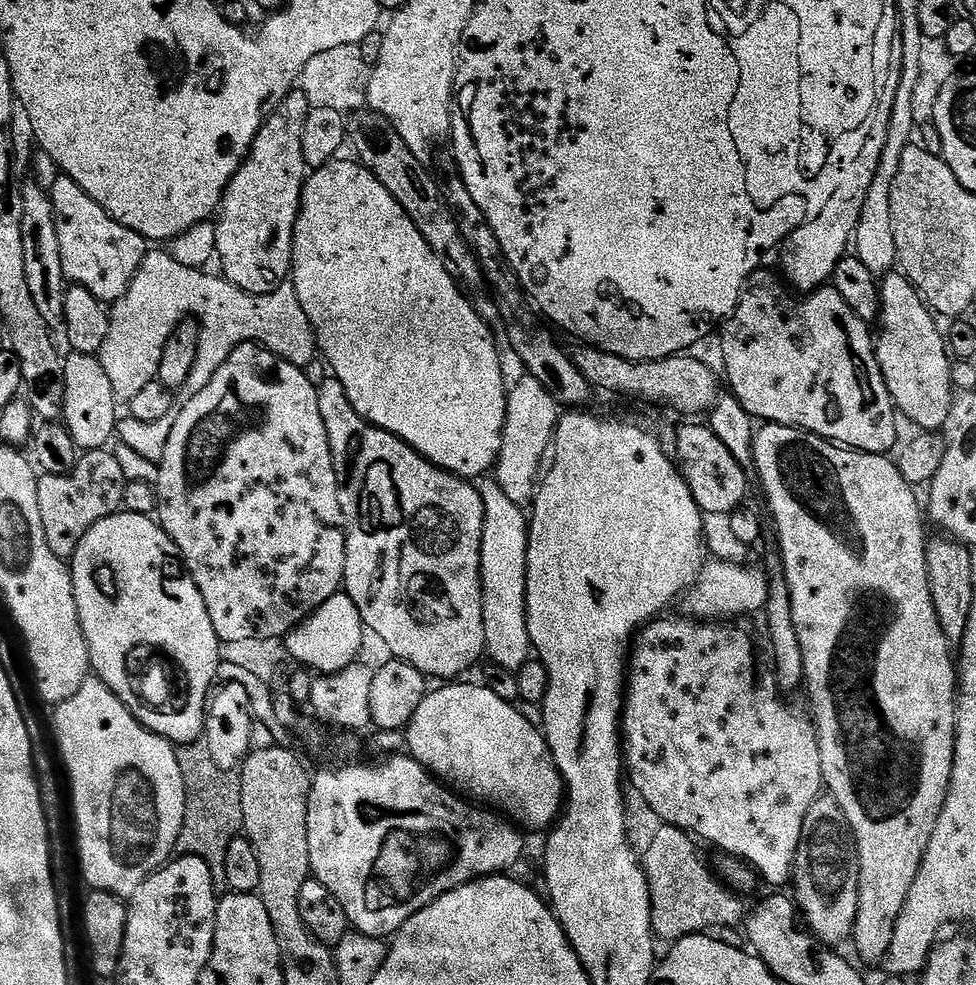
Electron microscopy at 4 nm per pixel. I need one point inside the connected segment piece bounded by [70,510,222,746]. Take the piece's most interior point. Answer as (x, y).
(131, 587)

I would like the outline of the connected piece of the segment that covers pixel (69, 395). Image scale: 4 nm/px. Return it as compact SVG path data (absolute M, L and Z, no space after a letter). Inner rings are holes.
M72 354L64 362L64 381L66 382L66 402L64 403L64 427L72 435L73 442L80 450L100 450L105 447L108 439L113 439L118 428L116 407L118 401L114 394L114 386L110 386L110 378L106 378L106 370L99 359L92 354Z

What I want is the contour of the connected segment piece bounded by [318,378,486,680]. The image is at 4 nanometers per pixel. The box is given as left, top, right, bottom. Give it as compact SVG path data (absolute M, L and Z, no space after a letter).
M335 378L319 381L318 384L318 410L322 410L322 422L326 422L326 434L332 451L332 461L336 477L340 483L340 505L344 511L344 530L348 538L348 557L346 558L346 570L344 571L344 591L358 606L358 612L362 614L365 627L379 636L394 655L397 661L414 666L425 677L444 678L440 680L452 680L468 668L472 667L485 653L485 632L483 620L482 582L481 568L481 542L483 532L483 520L485 510L483 500L477 487L463 477L454 476L451 472L445 472L443 468L431 464L425 456L421 456L404 440L399 440L393 432L387 432L381 428L375 428L367 420L354 410L342 390L342 382Z

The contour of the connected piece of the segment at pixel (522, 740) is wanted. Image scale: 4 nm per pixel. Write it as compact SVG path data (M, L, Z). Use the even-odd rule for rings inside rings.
M450 682L441 686L444 686L435 691L429 691L422 702L418 706L418 710L415 711L414 718L408 724L406 729L406 735L408 735L409 753L412 758L418 761L424 768L438 777L443 783L446 783L449 787L452 787L455 791L470 797L471 799L491 804L501 804L505 809L502 809L515 823L522 825L525 829L534 828L536 830L544 828L549 829L559 817L563 809L563 801L566 794L566 784L560 776L560 772L556 768L556 764L552 760L551 748L548 746L543 733L518 710L513 703L504 701L498 697L490 687L481 684L458 684L460 682Z

